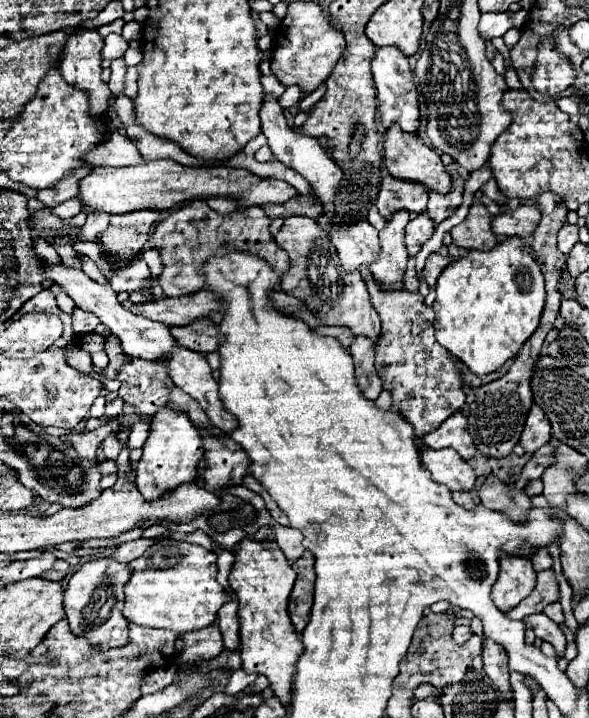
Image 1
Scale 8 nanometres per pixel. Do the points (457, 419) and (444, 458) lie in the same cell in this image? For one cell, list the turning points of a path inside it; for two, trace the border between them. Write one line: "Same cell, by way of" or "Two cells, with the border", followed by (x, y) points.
Two cells, with the border (422, 440), (422, 442), (431, 449), (455, 449), (455, 451), (459, 453), (459, 455), (463, 459), (465, 459), (465, 461), (471, 461)

